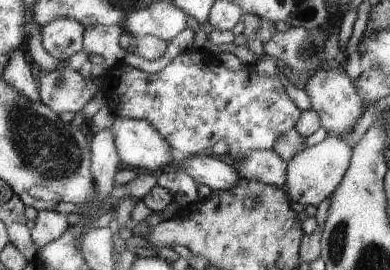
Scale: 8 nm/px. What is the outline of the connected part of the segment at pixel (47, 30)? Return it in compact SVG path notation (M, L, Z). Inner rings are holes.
M57 17L41 27L43 49L59 61L69 60L71 55L81 51L85 25L79 20Z

